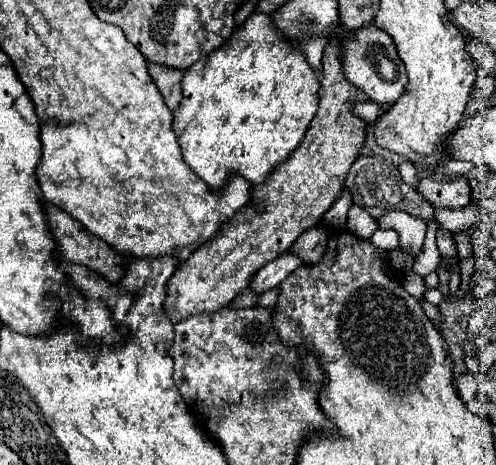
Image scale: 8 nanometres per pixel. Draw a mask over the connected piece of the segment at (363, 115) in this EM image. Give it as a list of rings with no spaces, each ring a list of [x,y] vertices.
[[[366,100],[366,102],[354,104],[354,114],[356,114],[360,120],[368,122],[368,124],[376,122],[376,120],[378,120],[380,116],[384,116],[386,112],[388,112],[388,106],[382,108],[382,104],[374,104],[374,100]]]

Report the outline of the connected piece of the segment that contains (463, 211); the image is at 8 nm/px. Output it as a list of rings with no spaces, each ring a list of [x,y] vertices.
[[[434,208],[434,218],[438,226],[444,229],[450,229],[455,232],[456,229],[467,229],[476,223],[480,218],[476,208],[458,208],[458,210],[446,210],[446,208]]]

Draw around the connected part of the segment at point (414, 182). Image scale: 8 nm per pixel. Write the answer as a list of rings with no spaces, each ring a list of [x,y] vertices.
[[[406,162],[406,164],[400,164],[400,174],[402,174],[402,180],[408,184],[408,186],[418,186],[418,178],[416,178],[416,168],[410,164],[410,162]]]

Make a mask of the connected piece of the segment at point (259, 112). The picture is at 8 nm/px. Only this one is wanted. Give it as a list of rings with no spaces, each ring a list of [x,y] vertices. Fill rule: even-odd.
[[[252,14],[222,48],[184,70],[184,98],[174,110],[172,130],[182,148],[184,162],[212,190],[222,190],[228,184],[230,174],[242,176],[252,186],[262,184],[262,178],[266,180],[266,176],[270,176],[270,172],[282,164],[286,156],[290,156],[292,148],[302,142],[304,132],[316,114],[320,88],[318,74],[306,64],[304,56],[290,48],[290,44],[284,42],[284,36],[280,36],[270,24],[272,22],[266,14]]]

